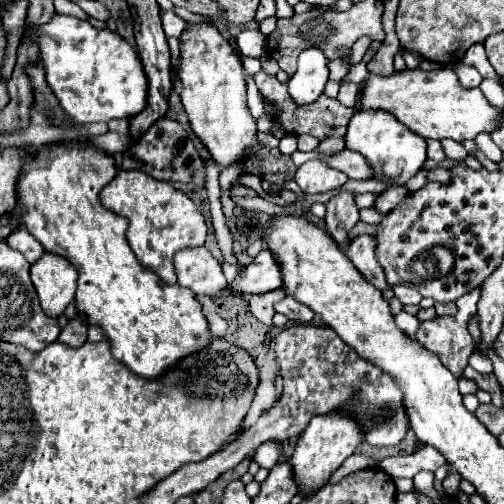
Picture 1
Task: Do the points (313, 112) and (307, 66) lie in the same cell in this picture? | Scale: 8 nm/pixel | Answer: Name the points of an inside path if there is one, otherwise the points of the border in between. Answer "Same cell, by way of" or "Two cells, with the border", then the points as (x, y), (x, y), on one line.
Two cells, with the border (287, 84), (290, 97), (292, 97), (293, 102), (297, 103), (297, 106), (304, 106), (305, 104), (313, 103), (324, 92)

